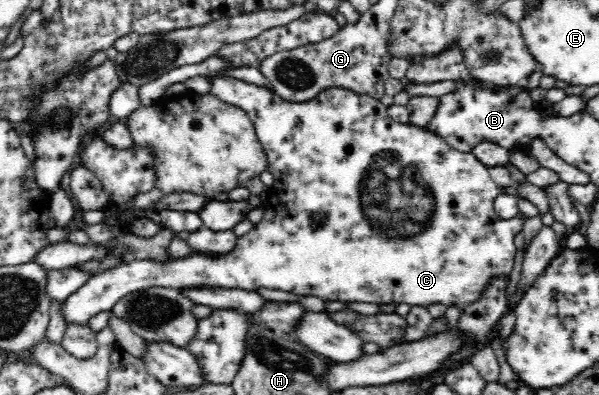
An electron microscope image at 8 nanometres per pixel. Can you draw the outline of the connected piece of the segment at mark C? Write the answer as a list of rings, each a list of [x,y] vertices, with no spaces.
[[[232,77],[210,78],[212,85],[211,95],[218,97],[228,104],[237,106],[246,111],[250,117],[258,141],[266,153],[266,172],[273,175],[274,181],[269,191],[272,193],[270,202],[265,202],[265,210],[260,222],[254,225],[244,236],[238,237],[234,250],[226,254],[201,254],[194,252],[183,257],[168,258],[168,260],[154,260],[153,258],[129,259],[114,268],[108,268],[102,272],[96,273],[90,277],[90,280],[76,291],[76,294],[66,298],[64,304],[64,317],[68,325],[80,324],[87,325],[92,316],[105,310],[111,310],[122,298],[128,294],[134,294],[136,291],[150,290],[150,288],[172,288],[183,291],[184,288],[234,288],[246,291],[258,291],[260,288],[270,290],[281,290],[293,292],[300,297],[316,296],[323,301],[340,301],[349,303],[374,303],[379,305],[388,305],[389,303],[406,303],[414,306],[428,307],[440,303],[446,307],[457,307],[460,311],[468,308],[474,302],[482,300],[482,294],[488,288],[488,283],[498,277],[509,278],[512,267],[514,266],[514,257],[516,256],[516,245],[514,238],[519,232],[522,232],[524,223],[528,216],[518,210],[518,214],[510,220],[500,218],[500,215],[494,210],[494,200],[499,194],[509,194],[518,200],[517,187],[514,184],[509,187],[498,186],[494,179],[489,175],[489,170],[484,163],[480,162],[473,153],[463,153],[450,147],[442,137],[436,133],[427,131],[425,128],[414,126],[412,124],[402,124],[392,120],[387,113],[387,106],[380,102],[380,99],[372,98],[366,94],[357,94],[352,90],[344,88],[330,88],[320,92],[312,100],[304,102],[288,102],[282,97],[274,94],[266,87],[260,87],[249,84]]]

